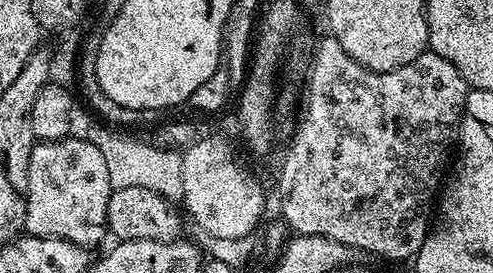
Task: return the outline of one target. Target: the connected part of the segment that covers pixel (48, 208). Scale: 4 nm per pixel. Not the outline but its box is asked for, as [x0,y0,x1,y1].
[23,136,113,247]

